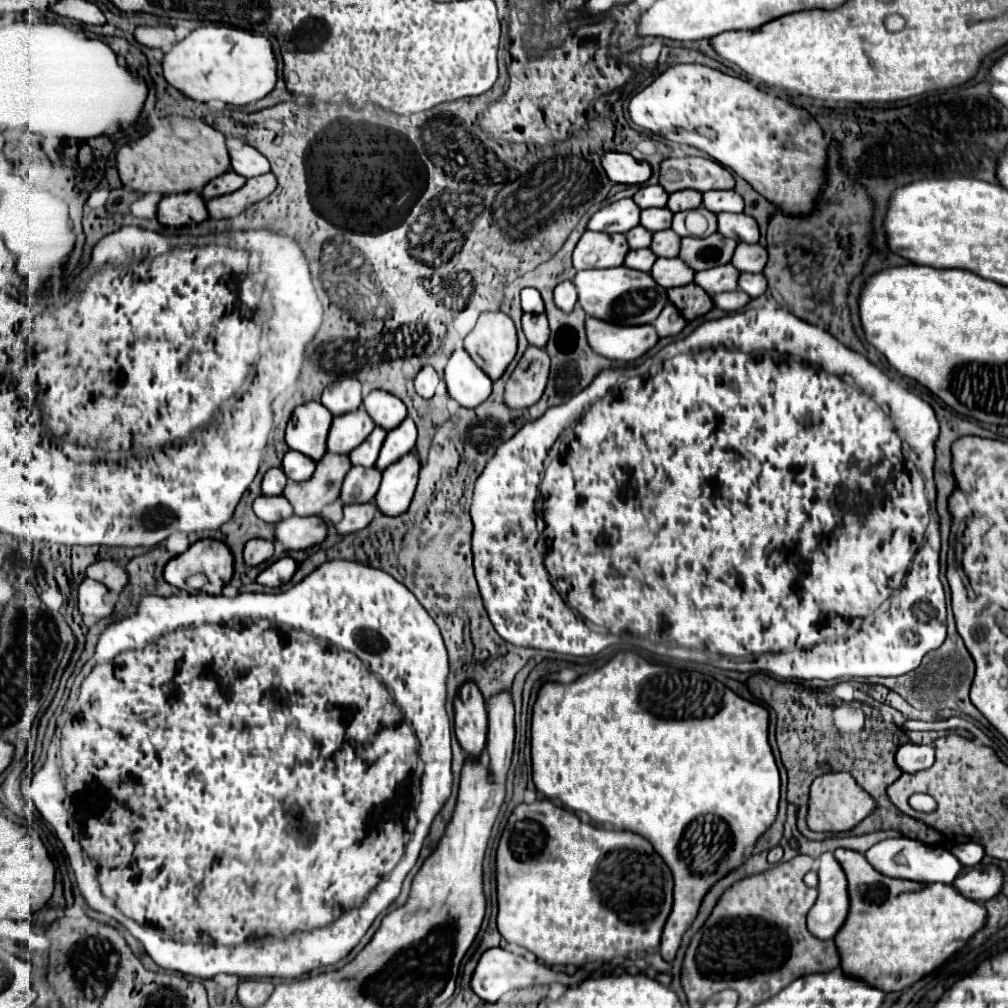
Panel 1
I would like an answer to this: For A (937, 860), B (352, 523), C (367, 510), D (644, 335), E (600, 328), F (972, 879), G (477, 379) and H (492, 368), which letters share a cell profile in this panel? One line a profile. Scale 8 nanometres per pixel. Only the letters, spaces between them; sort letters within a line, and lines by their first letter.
A
B C
D E
F
G
H

